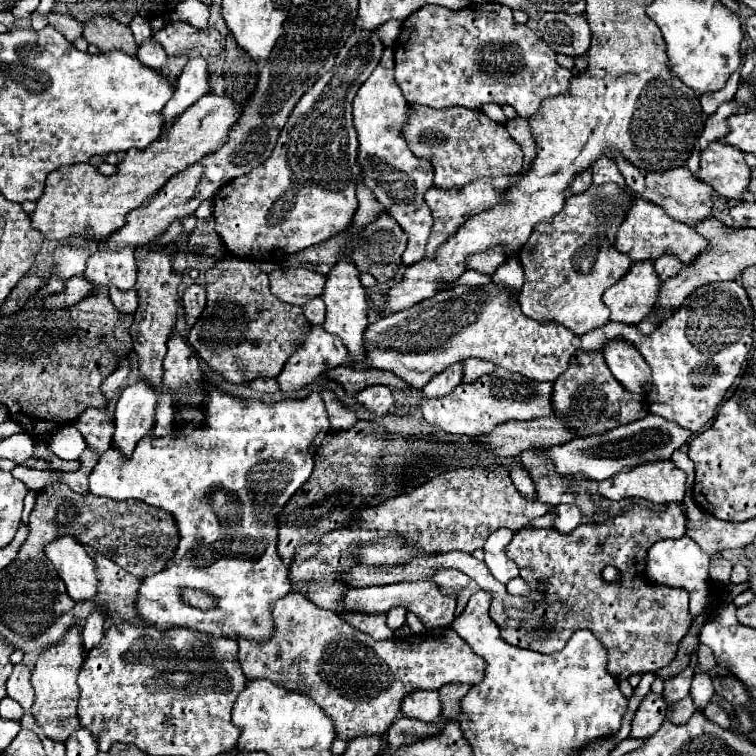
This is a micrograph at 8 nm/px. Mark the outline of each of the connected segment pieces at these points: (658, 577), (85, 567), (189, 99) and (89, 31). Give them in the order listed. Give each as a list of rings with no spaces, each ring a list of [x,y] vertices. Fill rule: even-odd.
[[[687,535],[681,537],[681,539],[661,539],[661,541],[657,541],[649,549],[645,575],[653,583],[685,589],[691,595],[691,617],[695,617],[699,611],[705,611],[709,605],[713,605],[711,593],[715,593],[715,587],[711,585],[709,575],[707,575],[707,553],[701,551],[701,547],[693,539],[689,539]]]
[[[61,537],[61,539],[57,539],[45,547],[45,555],[53,561],[53,565],[59,571],[61,579],[65,581],[67,593],[73,601],[81,603],[81,601],[93,601],[95,599],[97,587],[99,587],[97,567],[95,567],[93,557],[85,551],[85,547],[81,543],[77,543],[73,537]]]
[[[191,59],[183,67],[183,73],[175,81],[173,97],[167,101],[167,105],[161,111],[163,117],[163,131],[171,129],[173,121],[191,107],[197,99],[209,93],[209,81],[207,81],[207,63],[205,59]]]
[[[91,19],[83,25],[85,29],[85,41],[91,45],[97,45],[101,53],[109,51],[123,51],[131,57],[137,55],[137,43],[133,39],[133,33],[127,25],[117,23],[115,19]]]

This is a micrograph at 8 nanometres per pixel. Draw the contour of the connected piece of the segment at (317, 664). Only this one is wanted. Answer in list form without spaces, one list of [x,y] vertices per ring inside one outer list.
[[[295,591],[281,597],[275,603],[273,619],[275,619],[275,635],[269,643],[261,643],[261,647],[257,647],[255,643],[245,643],[245,639],[241,639],[239,643],[239,663],[247,681],[269,679],[277,687],[283,687],[285,691],[307,695],[333,721],[335,739],[341,741],[351,741],[369,735],[385,735],[389,725],[401,713],[401,703],[405,695],[417,689],[431,691],[443,687],[445,683],[477,685],[485,677],[487,663],[479,655],[475,655],[473,649],[451,627],[427,629],[415,635],[415,639],[409,643],[399,639],[373,641],[369,639],[369,635],[351,627],[345,619],[339,619],[333,611],[319,609],[305,595]]]

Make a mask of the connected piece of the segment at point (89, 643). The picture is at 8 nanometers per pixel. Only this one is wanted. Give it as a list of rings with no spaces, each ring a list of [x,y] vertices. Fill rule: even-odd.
[[[93,611],[91,617],[87,619],[87,623],[85,623],[83,631],[81,631],[85,653],[89,653],[93,647],[97,647],[101,643],[101,639],[105,637],[105,633],[103,633],[103,621],[105,621],[105,615],[101,611]]]

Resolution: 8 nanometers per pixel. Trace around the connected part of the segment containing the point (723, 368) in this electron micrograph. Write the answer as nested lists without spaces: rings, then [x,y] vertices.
[[[737,281],[709,283],[693,291],[693,295],[689,295],[669,319],[661,321],[651,335],[643,335],[634,325],[611,321],[601,329],[583,335],[581,347],[585,351],[601,351],[609,337],[621,337],[635,343],[653,371],[653,389],[645,401],[649,413],[697,433],[715,417],[727,389],[741,373],[741,365],[753,345],[751,321],[753,309],[747,291]]]

